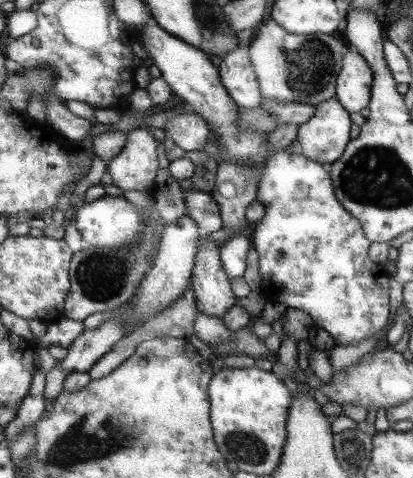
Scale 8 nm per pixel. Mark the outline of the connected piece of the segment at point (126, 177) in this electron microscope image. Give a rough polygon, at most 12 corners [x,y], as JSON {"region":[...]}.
{"region":[[127,132],[107,161],[112,185],[147,191],[157,173],[157,142]]}

